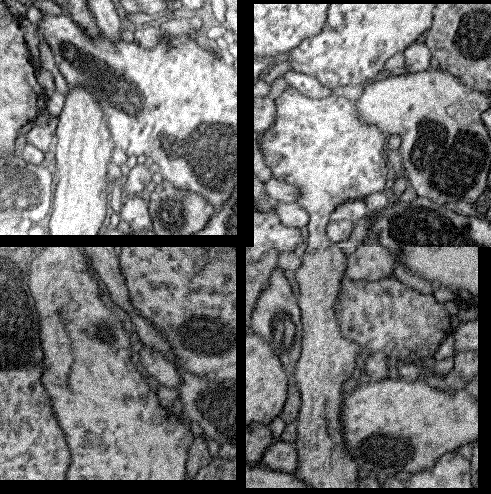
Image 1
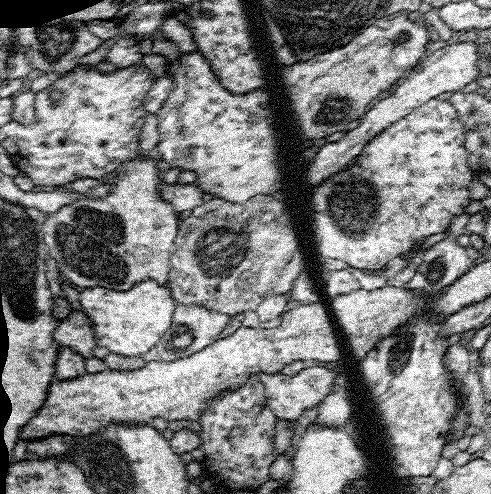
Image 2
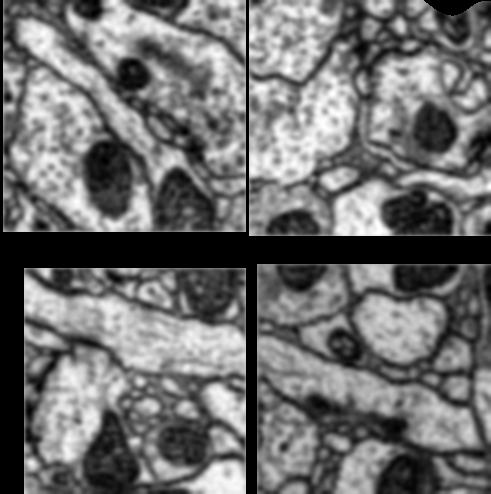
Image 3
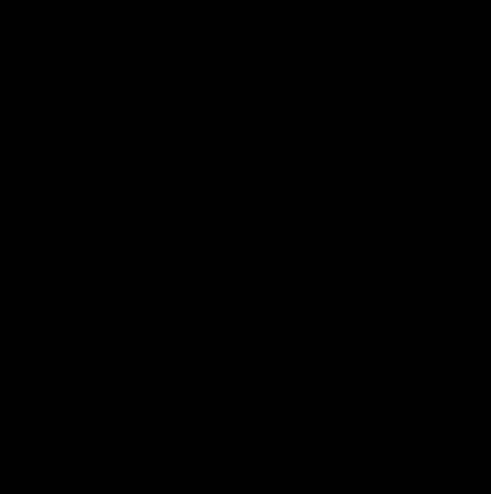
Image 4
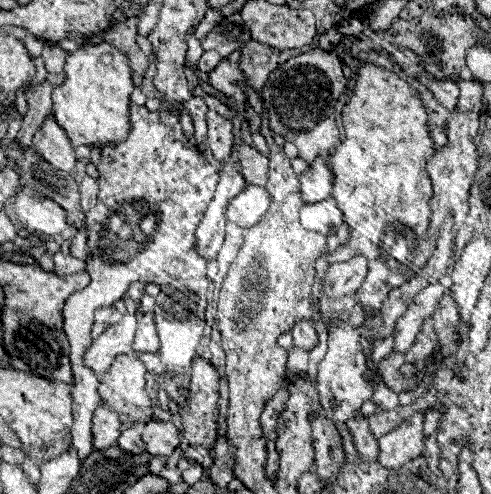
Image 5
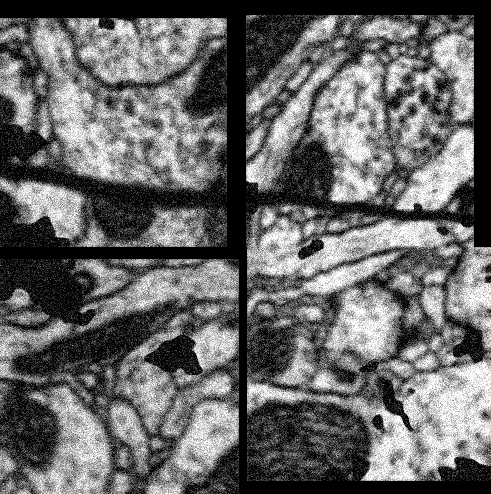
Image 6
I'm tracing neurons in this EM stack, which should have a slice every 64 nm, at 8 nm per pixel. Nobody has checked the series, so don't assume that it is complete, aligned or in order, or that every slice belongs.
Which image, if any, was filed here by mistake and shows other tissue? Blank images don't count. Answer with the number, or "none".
5

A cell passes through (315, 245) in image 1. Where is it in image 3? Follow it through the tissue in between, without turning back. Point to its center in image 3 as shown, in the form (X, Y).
(410, 114)

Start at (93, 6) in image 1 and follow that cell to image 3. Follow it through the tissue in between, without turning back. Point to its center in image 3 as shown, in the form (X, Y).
(41, 338)

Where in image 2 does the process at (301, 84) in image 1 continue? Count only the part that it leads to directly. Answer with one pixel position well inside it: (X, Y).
(161, 91)

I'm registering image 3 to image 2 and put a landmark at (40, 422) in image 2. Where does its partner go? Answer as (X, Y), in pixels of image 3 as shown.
(474, 444)

